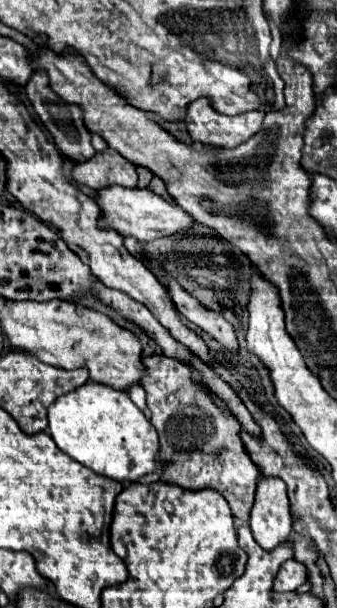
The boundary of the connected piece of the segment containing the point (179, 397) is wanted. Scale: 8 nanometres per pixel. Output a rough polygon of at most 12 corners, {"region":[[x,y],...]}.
{"region":[[171,357],[145,359],[163,481],[249,519],[259,469]]}

